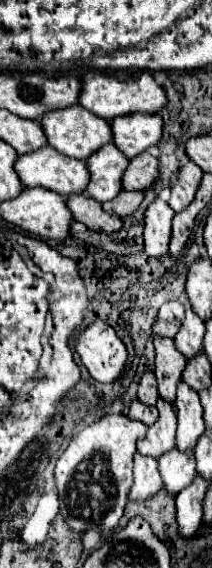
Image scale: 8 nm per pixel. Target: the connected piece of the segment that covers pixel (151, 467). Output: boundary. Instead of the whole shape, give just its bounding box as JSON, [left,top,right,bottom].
[130,455,162,499]

